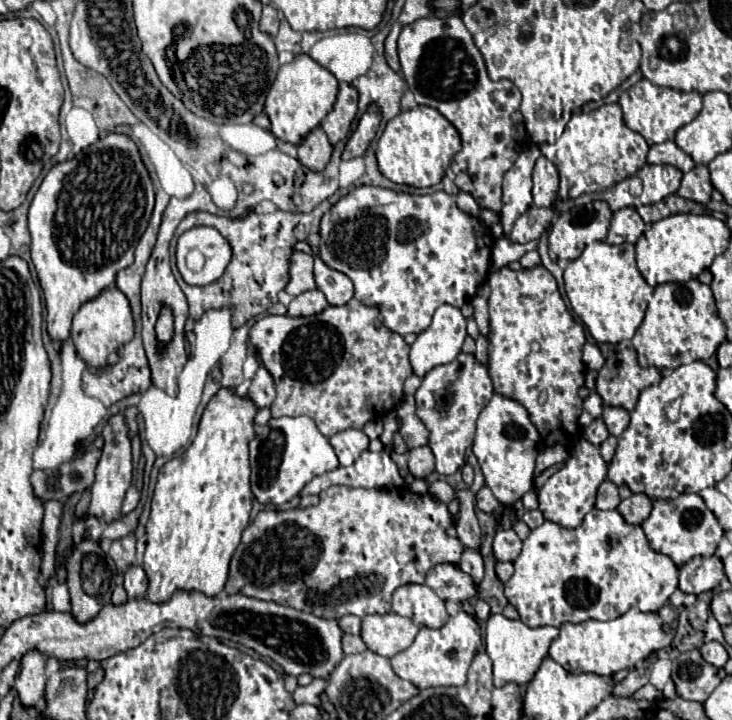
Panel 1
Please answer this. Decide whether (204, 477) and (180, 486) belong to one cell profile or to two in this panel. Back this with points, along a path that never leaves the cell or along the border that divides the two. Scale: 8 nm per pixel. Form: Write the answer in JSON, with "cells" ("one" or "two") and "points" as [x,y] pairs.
{"cells":"one","points":[[191,476]]}

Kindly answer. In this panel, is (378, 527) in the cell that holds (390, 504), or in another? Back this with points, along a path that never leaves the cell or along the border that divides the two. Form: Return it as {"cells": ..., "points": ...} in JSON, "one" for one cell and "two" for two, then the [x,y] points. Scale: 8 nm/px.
{"cells":"one","points":[[383,514]]}

